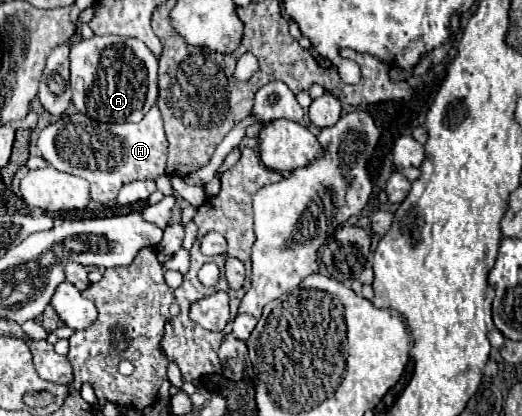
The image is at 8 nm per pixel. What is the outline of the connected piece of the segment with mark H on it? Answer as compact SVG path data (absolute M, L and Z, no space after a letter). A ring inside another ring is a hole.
M153 106L137 124L101 124L81 112L71 116L65 114L39 132L37 148L41 158L55 170L85 178L91 184L91 200L99 204L111 202L123 184L155 180L165 174L167 138L157 106Z

